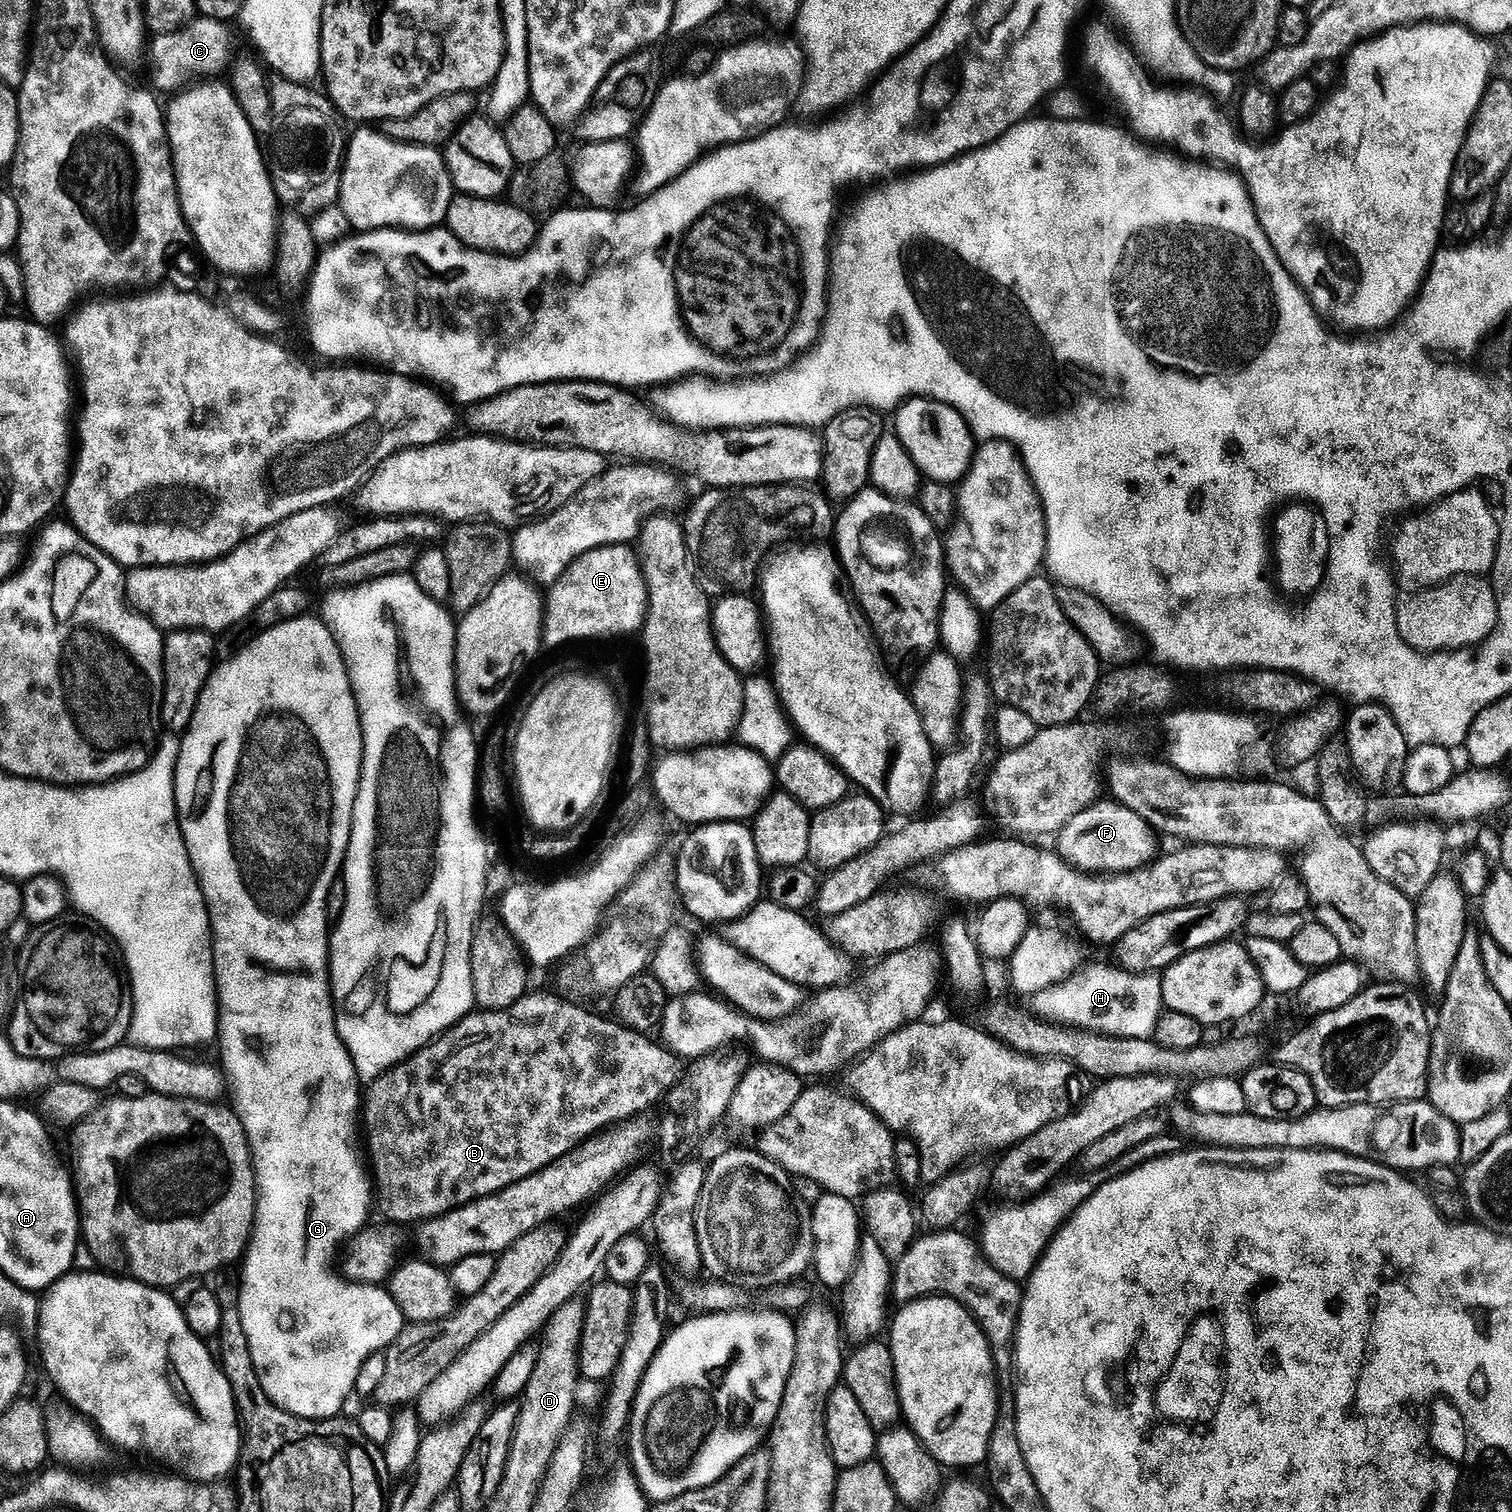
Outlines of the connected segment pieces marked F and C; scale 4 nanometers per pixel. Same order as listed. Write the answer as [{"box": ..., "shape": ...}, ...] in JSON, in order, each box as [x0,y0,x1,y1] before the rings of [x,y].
[{"box":[1058,798,1157,874],"shape":[[[1104,798],[1082,810],[1058,834],[1059,859],[1085,874],[1134,872],[1157,859],[1157,833],[1134,810]]]},{"box":[150,18,234,94],"shape":[[[197,18],[187,24],[181,32],[155,37],[150,44],[152,80],[157,88],[155,91],[179,94],[193,82],[208,82],[213,78],[222,77],[220,75],[224,71],[227,73],[234,60],[230,28],[222,21]]]}]

